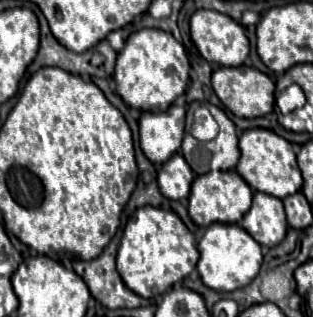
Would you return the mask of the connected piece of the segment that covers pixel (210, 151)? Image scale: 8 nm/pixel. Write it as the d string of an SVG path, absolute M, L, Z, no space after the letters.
M207 105L209 113L219 123L219 135L211 141L197 141L191 134L193 116L187 114L185 121L185 135L183 138L183 157L189 161L191 169L201 175L213 169L233 169L239 161L239 147L237 147L237 127L225 115L223 109L215 105Z

